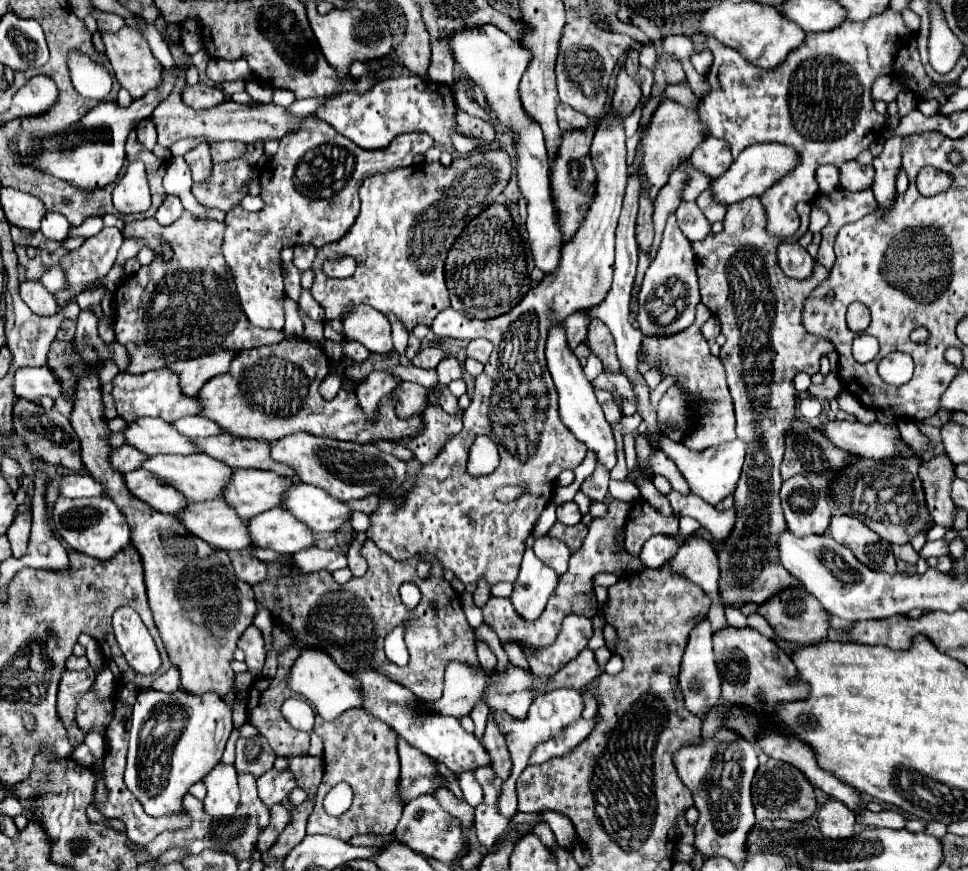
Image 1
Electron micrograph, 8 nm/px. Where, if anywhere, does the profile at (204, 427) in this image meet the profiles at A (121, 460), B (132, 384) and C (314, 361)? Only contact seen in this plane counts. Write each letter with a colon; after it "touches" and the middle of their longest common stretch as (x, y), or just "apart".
A: apart
B: touches (184, 416)
C: touches (211, 420)

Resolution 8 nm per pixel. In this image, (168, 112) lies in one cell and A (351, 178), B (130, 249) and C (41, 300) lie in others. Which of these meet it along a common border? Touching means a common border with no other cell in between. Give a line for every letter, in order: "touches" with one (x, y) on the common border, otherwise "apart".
A: touches (293, 130)
B: apart
C: apart

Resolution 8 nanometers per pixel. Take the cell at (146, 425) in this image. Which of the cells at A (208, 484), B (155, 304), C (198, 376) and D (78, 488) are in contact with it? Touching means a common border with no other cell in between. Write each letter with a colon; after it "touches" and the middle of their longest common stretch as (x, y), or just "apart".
A: touches (173, 453)
B: apart
C: apart
D: apart

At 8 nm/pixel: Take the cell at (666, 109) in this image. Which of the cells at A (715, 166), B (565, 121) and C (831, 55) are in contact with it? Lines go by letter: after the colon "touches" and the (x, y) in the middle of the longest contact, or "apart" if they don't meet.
A: touches (696, 146)
B: apart
C: touches (700, 121)

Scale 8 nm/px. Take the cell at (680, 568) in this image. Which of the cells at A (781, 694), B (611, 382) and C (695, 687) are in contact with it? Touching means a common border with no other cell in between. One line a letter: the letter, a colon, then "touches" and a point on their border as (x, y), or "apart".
A: touches (720, 627)
B: apart
C: touches (710, 624)

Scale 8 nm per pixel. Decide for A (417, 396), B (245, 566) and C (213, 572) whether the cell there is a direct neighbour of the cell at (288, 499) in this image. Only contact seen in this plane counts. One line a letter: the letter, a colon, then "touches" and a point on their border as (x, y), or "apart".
A: apart
B: apart
C: apart

